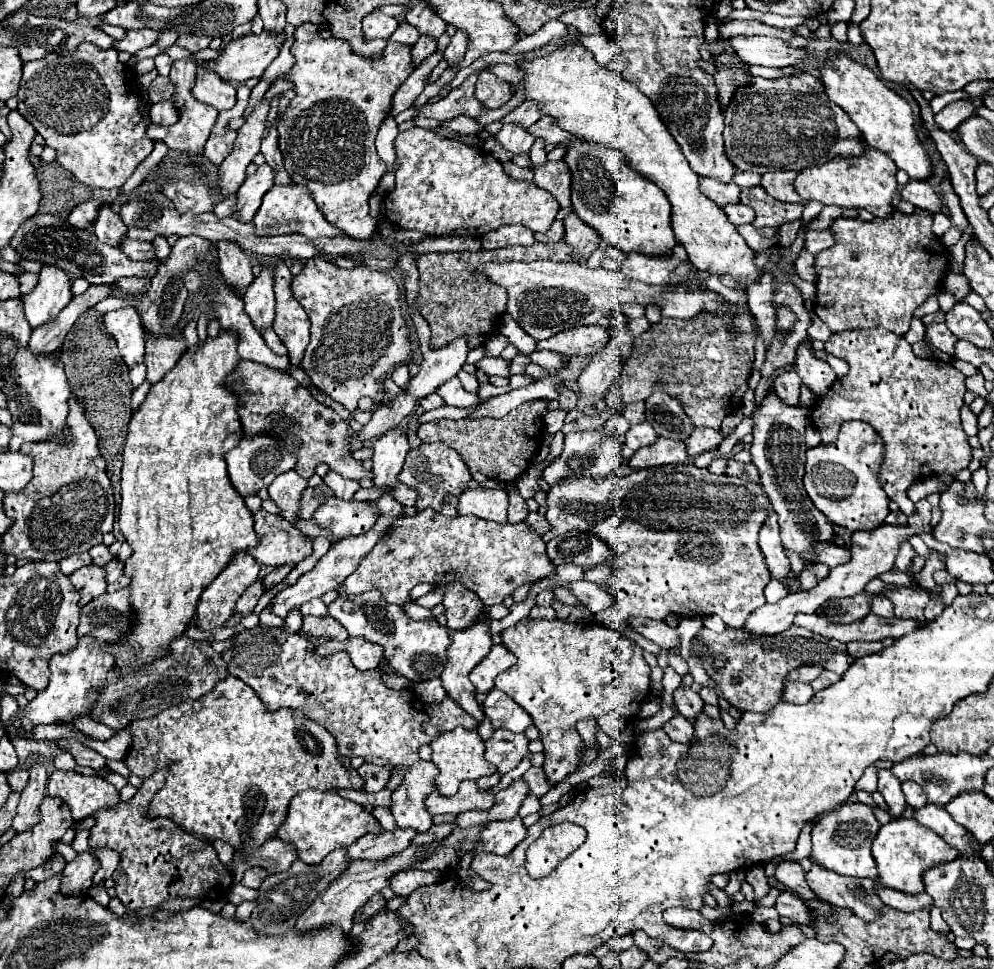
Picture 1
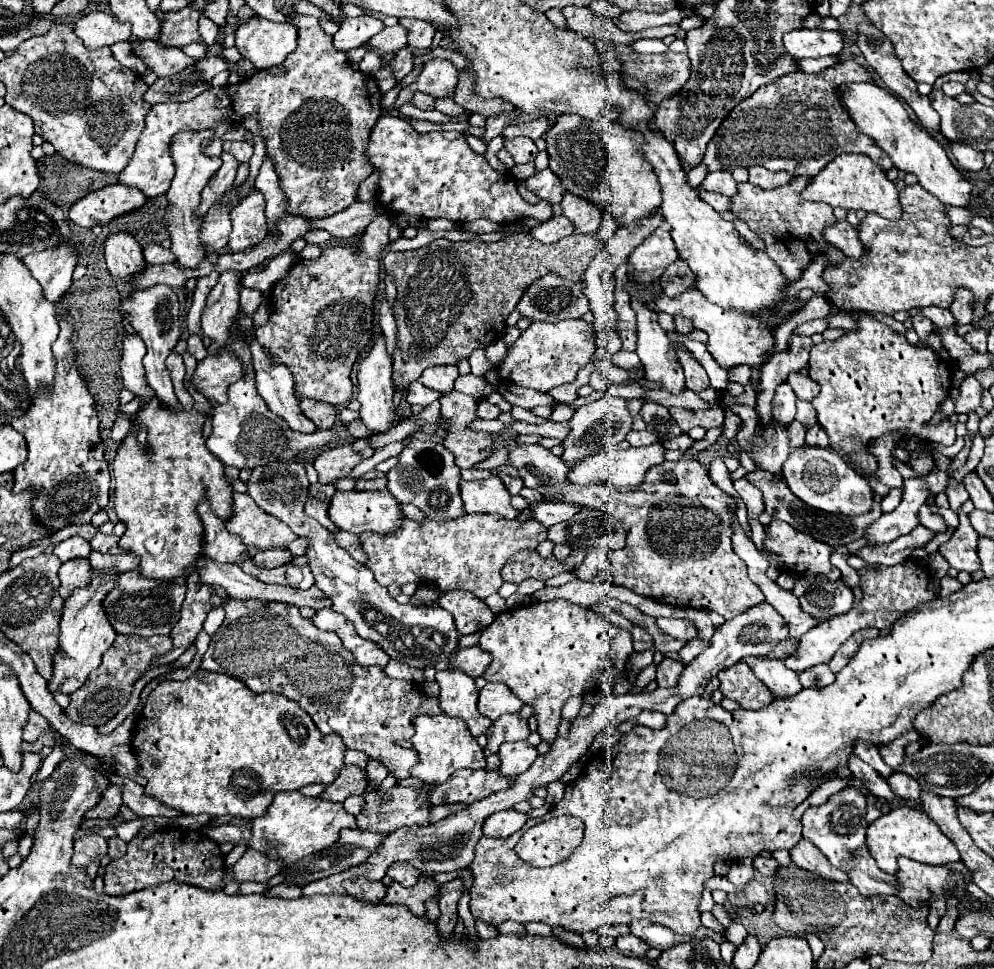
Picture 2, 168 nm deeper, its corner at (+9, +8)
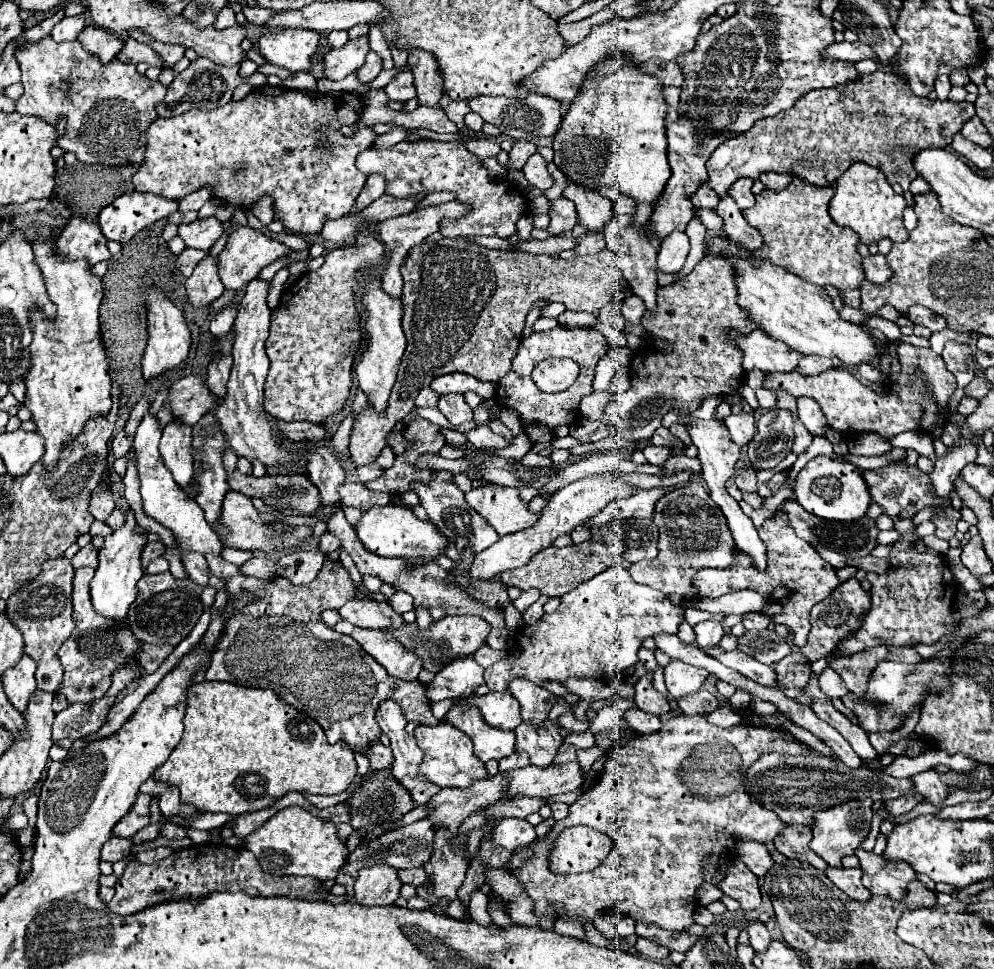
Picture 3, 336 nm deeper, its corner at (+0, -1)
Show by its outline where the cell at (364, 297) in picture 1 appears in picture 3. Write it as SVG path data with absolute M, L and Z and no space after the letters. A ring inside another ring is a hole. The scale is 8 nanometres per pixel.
M380 240L366 246L338 248L326 254L320 270L306 272L284 290L266 340L270 370L264 382L262 406L272 418L320 424L344 408L352 384L352 362L362 340L352 288L356 286L356 274L362 268L378 266L380 258L384 258Z

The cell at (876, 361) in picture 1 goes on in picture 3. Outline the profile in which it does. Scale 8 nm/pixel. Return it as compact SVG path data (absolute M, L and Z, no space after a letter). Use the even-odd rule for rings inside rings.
M900 344L898 356L902 372L898 382L892 384L888 396L878 396L870 388L862 386L850 372L832 368L818 376L802 376L798 372L772 372L766 374L762 388L784 390L792 396L810 396L820 404L830 428L850 434L850 432L876 432L882 438L892 438L906 430L932 430L944 426L942 414L948 398L956 392L956 378L946 370L940 354L930 348L914 348L912 344ZM918 374L918 378L916 378ZM926 380L926 382L922 382Z

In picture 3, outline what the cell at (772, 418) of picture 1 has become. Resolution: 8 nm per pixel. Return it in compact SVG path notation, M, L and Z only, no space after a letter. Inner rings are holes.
M802 356L798 364L798 372L806 376L816 376L830 368L834 368L834 362L830 358L818 358L818 356Z

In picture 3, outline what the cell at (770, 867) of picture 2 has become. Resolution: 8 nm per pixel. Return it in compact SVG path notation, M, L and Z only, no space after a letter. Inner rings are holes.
M746 840L746 842L740 842L738 848L736 848L736 856L748 866L750 872L754 872L758 878L762 878L768 868L772 868L774 860L770 858L768 850L764 844L760 842L754 842L754 840Z

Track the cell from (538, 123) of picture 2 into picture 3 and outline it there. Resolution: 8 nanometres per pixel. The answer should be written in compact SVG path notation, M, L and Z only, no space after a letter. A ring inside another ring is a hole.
M528 140L514 142L514 146L510 150L510 158L508 158L508 168L510 170L520 170L534 152L536 152L536 144L532 144Z

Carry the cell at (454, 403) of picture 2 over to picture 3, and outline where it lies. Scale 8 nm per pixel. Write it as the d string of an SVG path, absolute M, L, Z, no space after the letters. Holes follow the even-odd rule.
M444 394L440 396L438 410L454 424L460 426L462 422L472 420L472 408L466 404L462 394Z

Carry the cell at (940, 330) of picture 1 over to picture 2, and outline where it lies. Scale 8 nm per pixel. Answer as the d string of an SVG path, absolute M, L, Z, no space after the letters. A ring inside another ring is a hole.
M955 327L937 329L937 335L941 337L943 348L945 348L954 359L976 353L961 336L957 335Z

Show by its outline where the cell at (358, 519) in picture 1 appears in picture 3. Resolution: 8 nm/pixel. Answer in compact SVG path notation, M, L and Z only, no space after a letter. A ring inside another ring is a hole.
M374 506L362 514L356 534L366 550L386 558L424 558L436 560L448 548L448 540L430 520L420 520L410 508L404 506Z

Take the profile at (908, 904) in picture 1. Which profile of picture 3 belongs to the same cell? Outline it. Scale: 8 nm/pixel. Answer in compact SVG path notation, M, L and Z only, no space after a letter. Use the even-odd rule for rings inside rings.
M828 866L824 872L842 892L846 892L852 900L868 900L870 892L866 892L866 888L862 888L860 876L862 870L860 868L832 868Z

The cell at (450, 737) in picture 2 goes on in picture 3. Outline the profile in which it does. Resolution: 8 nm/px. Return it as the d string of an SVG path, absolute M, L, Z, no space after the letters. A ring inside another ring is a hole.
M446 720L436 726L418 724L414 734L416 734L420 750L424 752L424 762L422 762L420 772L432 784L436 784L440 788L468 788L474 780L486 778L488 772L486 772L484 764L478 764L478 758L472 752L470 738L464 732L460 732L458 728L454 728L452 724L448 724Z

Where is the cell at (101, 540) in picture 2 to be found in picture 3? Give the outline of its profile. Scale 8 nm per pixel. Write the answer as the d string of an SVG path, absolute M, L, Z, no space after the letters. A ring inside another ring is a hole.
M148 542L146 544L146 548L142 550L142 568L146 570L148 568L148 564L150 564L150 560L154 560L154 558L158 558L158 556L162 556L164 554L164 544L162 542Z

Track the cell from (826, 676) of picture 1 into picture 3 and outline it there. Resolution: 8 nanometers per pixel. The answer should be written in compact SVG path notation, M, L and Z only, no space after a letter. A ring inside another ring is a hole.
M830 666L822 670L822 674L818 676L818 682L822 692L826 692L830 698L844 698L848 694L848 688L844 686L842 678Z

